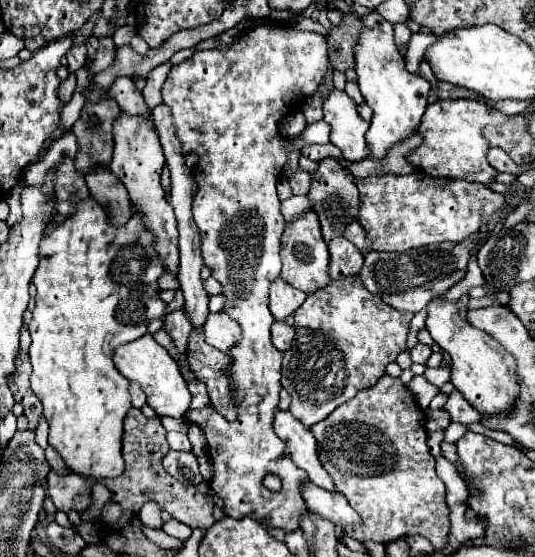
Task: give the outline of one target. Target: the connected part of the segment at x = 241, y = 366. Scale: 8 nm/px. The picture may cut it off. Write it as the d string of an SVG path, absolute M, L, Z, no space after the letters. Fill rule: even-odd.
M267 22L263 26L257 26L249 32L245 32L235 44L231 44L231 48L227 52L221 52L221 50L203 50L203 52L195 52L189 60L177 64L171 68L169 72L169 78L165 80L161 92L163 92L163 104L169 106L171 110L171 116L173 116L173 124L175 124L175 132L177 132L177 138L182 145L183 155L189 153L197 154L199 156L199 162L195 166L195 182L197 182L197 192L193 196L193 220L199 228L199 234L201 234L201 252L203 252L203 262L205 266L211 270L211 276L215 280L221 282L223 286L223 296L225 296L225 306L223 306L223 312L227 316L231 316L239 326L241 326L241 340L229 350L229 356L231 356L231 364L227 368L227 374L229 374L229 380L231 380L231 390L233 390L233 402L237 406L237 420L235 422L225 422L221 416L211 416L209 412L209 420L205 420L205 426L209 428L203 428L203 418L199 420L199 426L209 442L209 456L213 460L213 468L215 468L215 474L211 478L211 488L215 490L215 494L223 500L223 508L225 508L225 514L231 516L231 518L253 518L257 522L267 522L267 526L271 528L283 528L285 532L293 532L299 528L299 516L305 512L305 500L301 498L301 492L299 492L299 486L307 480L307 474L297 468L289 456L289 450L285 448L285 444L279 440L279 436L275 434L273 430L273 416L275 416L275 408L277 408L277 402L279 402L279 390L281 390L281 384L279 384L279 378L281 378L281 352L271 344L271 336L269 336L269 328L273 324L273 316L267 308L269 304L269 286L273 284L273 280L277 280L279 272L281 272L281 258L279 258L279 240L281 240L281 234L285 230L285 220L283 220L283 214L281 214L281 202L277 198L277 190L275 190L275 184L277 184L277 178L283 170L283 164L289 156L291 150L301 150L303 146L307 144L327 144L329 142L329 130L323 130L323 142L307 142L307 140L293 140L293 142L287 142L285 138L279 136L279 128L277 128L277 120L281 120L281 116L285 114L285 108L287 104L291 104L291 100L297 100L299 92L302 92L302 97L312 96L318 90L318 86L321 84L325 74L329 70L329 62L327 62L327 42L325 42L325 36L321 34L313 34L313 32L299 32L295 30L295 26L287 24L287 22ZM267 474L277 474L281 476L281 482L283 482L283 488L279 492L271 492L263 486L263 478Z

